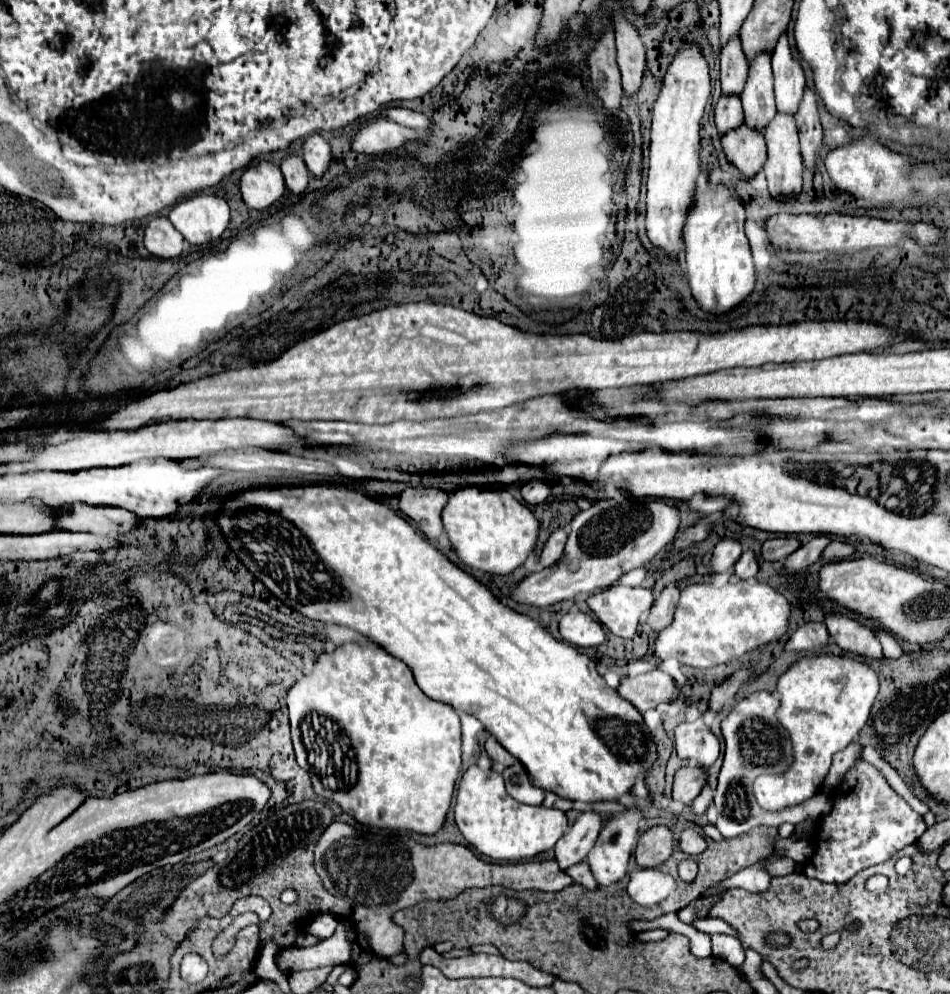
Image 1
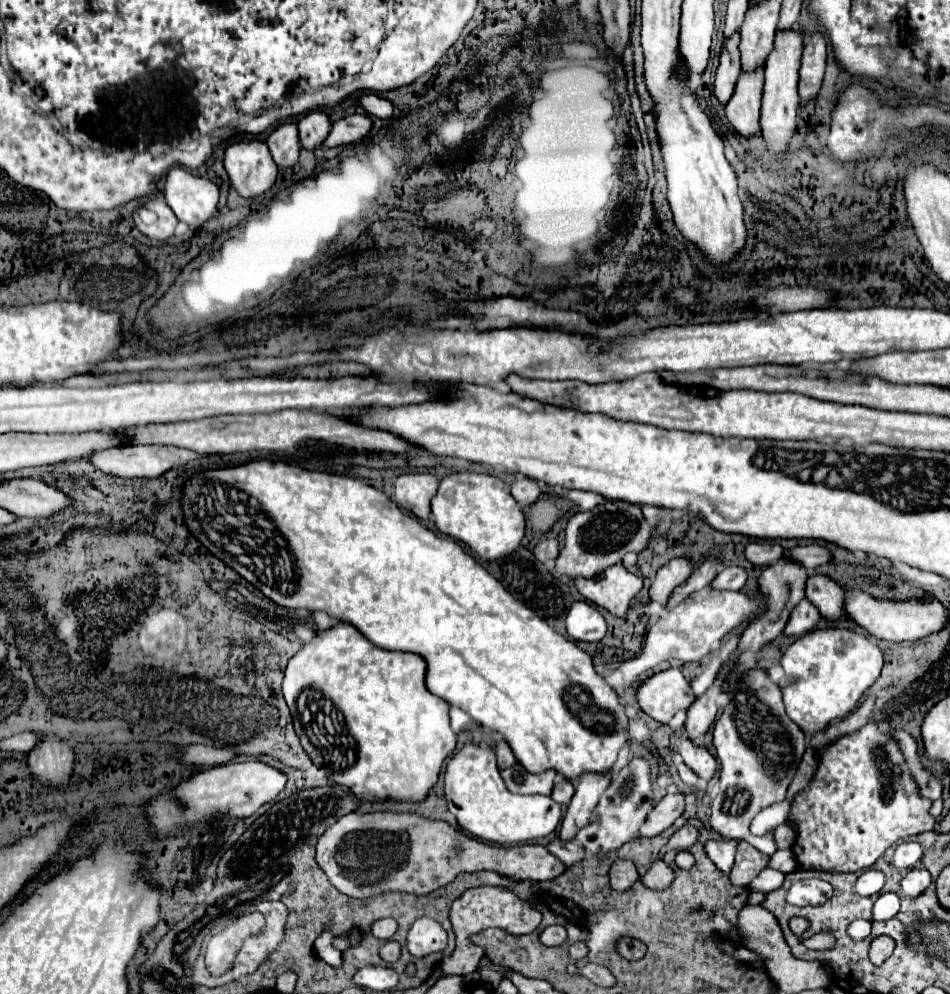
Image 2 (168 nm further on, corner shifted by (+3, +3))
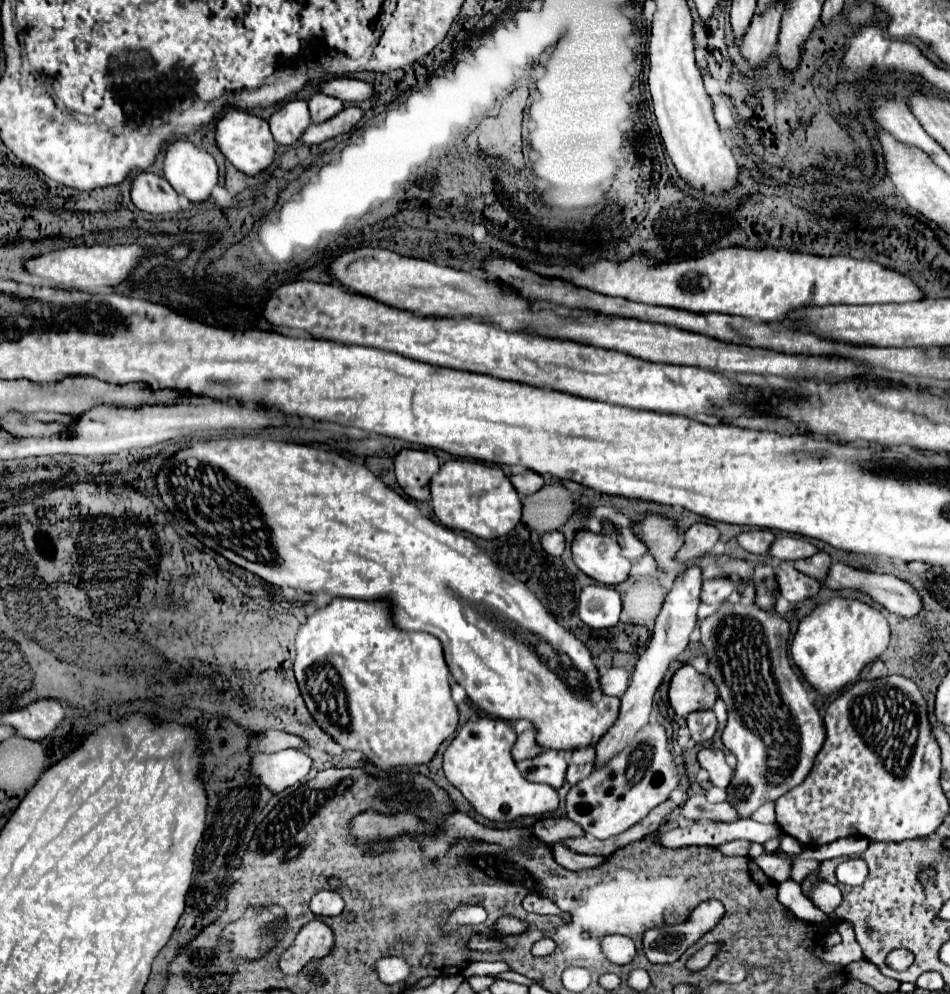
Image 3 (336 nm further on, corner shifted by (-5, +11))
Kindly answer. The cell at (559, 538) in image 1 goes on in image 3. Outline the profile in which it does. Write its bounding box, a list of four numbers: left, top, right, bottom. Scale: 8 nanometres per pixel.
[542,530,566,556]

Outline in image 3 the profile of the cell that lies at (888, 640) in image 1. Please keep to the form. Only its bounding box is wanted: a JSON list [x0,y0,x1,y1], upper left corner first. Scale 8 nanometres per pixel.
[824,562,924,618]

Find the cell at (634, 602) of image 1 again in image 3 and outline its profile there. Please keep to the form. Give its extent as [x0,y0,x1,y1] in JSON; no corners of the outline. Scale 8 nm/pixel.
[572,532,630,586]

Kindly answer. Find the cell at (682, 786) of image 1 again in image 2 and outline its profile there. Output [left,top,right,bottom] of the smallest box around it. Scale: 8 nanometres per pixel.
[640,794,684,838]

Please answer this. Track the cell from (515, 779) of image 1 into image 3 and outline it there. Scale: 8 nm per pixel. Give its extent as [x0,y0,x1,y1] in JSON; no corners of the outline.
[518,750,566,790]

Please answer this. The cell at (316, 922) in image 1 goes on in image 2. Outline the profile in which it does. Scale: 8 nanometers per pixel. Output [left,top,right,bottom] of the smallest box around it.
[314,930,340,966]

